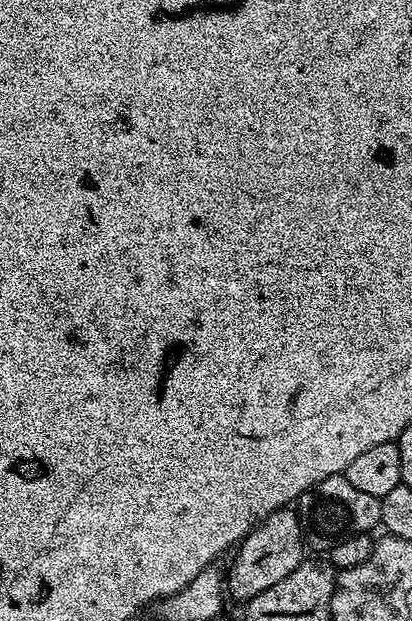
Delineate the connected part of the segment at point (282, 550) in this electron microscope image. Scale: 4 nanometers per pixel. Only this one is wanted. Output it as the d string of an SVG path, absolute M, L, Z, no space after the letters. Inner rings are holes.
M284 507L273 511L264 521L259 522L237 546L239 554L231 565L231 574L228 572L225 577L225 589L235 601L246 603L265 587L273 587L273 583L281 583L289 571L297 568L305 559L303 553L303 536L305 530L300 514L294 513L294 508Z

